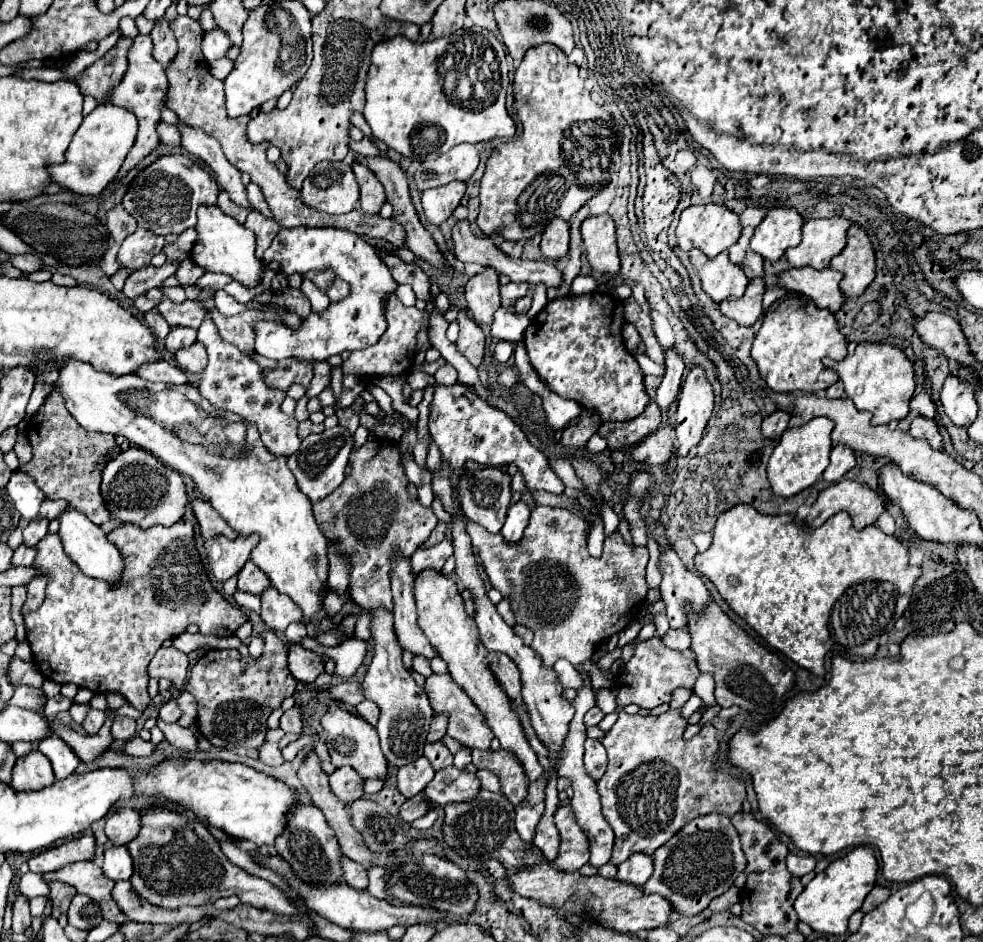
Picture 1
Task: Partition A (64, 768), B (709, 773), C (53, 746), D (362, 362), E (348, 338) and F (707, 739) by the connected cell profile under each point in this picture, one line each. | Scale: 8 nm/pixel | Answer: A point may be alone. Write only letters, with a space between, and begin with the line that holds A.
A C
B F
D
E

